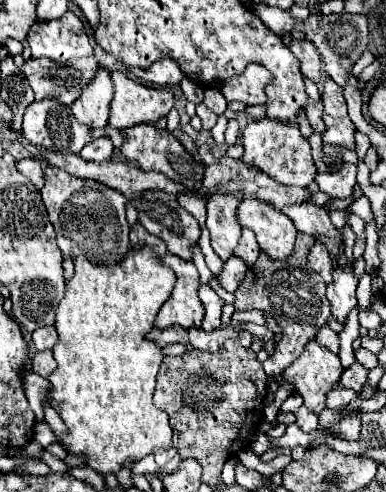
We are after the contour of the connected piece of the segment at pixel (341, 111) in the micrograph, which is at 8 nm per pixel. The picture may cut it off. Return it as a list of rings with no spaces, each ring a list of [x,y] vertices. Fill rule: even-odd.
[[[332,79],[324,81],[322,89],[322,103],[324,103],[324,113],[322,121],[326,125],[326,131],[322,133],[324,143],[338,143],[348,149],[354,149],[354,133],[356,127],[348,117],[346,101],[342,95],[342,87],[336,85]]]

